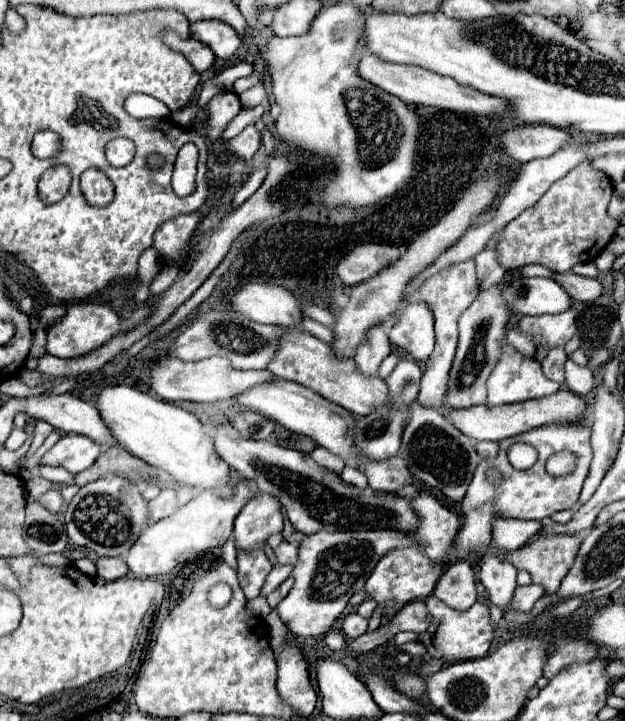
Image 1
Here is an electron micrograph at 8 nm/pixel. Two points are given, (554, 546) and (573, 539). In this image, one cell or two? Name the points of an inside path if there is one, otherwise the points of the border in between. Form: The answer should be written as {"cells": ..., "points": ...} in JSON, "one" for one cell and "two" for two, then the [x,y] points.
{"cells":"one","points":[[562,541]]}

